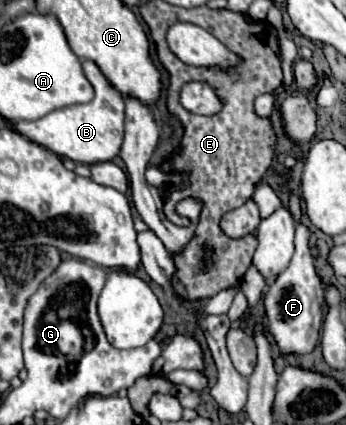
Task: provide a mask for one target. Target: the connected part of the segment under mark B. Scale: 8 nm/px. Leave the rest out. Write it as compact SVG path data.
M86 60L84 74L90 80L90 84L96 90L96 96L88 104L76 104L68 108L54 110L40 118L38 122L18 122L16 130L30 138L32 142L38 142L40 146L46 146L58 156L66 156L74 162L82 164L96 164L96 162L108 162L114 160L120 152L122 138L124 138L124 98L114 86L108 82L108 78L100 72L100 68Z

